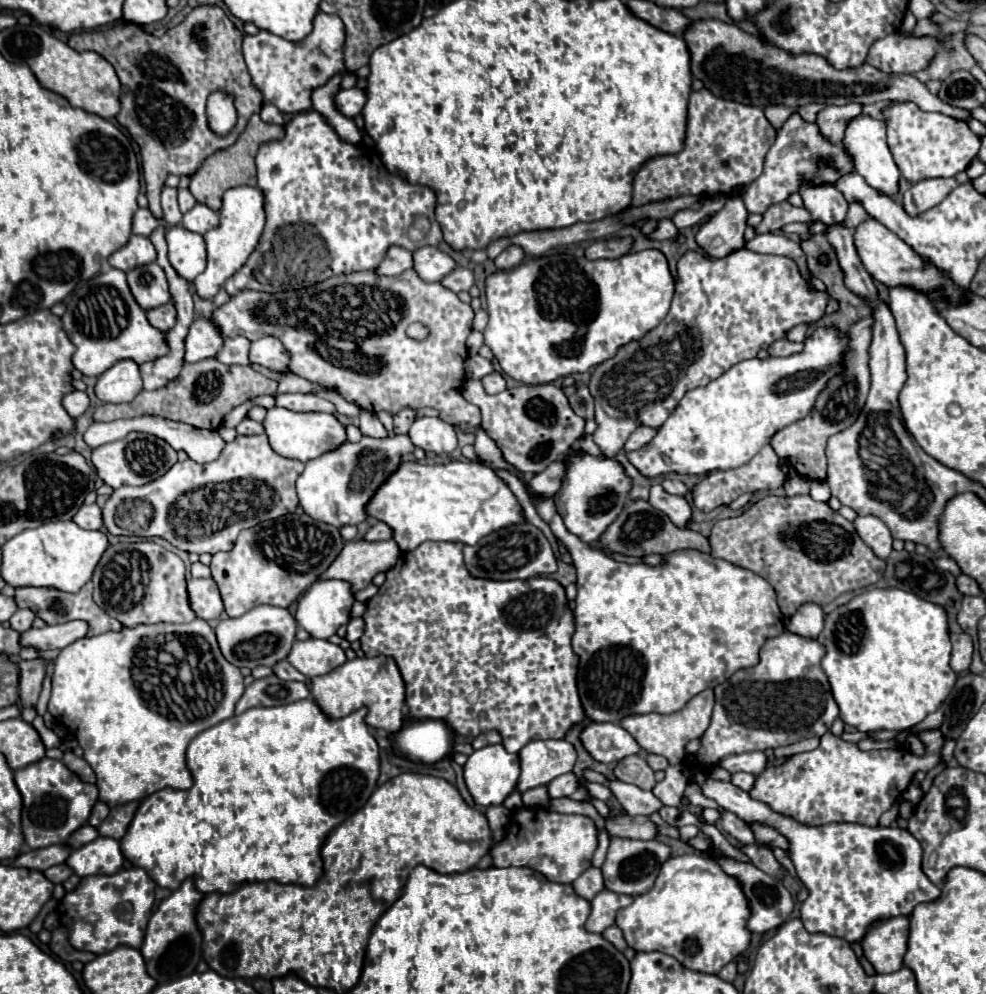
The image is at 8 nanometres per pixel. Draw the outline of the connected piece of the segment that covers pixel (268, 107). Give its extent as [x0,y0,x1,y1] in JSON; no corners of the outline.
[259,104,283,126]

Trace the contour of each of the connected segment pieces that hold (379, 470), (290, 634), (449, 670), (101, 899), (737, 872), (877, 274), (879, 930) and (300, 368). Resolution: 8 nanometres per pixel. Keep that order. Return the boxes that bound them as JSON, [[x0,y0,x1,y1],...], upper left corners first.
[[297,436,413,528],[215,606,297,668],[361,542,585,752],[59,868,155,954],[719,858,793,934],[855,218,963,302],[861,916,909,974],[213,270,481,432]]

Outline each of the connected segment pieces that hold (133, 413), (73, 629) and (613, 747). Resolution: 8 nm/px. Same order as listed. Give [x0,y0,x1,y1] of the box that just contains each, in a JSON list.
[[93,358,277,430],[19,620,87,652],[581,722,641,764]]

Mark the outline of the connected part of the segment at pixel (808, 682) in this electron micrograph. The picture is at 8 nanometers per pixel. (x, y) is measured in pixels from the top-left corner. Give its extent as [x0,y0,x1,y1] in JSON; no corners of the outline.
[687,630,839,770]

